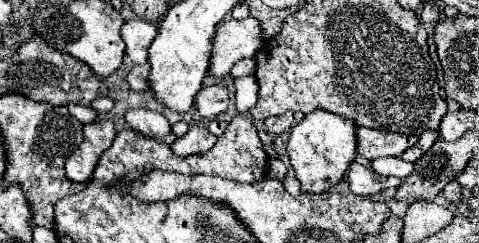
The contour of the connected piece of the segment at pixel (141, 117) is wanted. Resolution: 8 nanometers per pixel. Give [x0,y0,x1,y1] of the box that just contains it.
[125,109,171,139]

